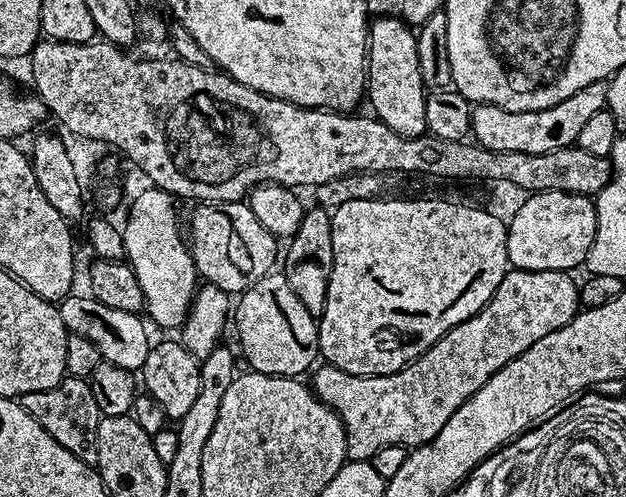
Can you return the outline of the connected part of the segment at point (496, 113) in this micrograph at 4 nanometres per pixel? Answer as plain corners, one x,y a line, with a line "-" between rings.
605,80
592,82
592,86
576,90
572,98
564,98
564,102
548,106
548,110
535,112
513,112
491,104
477,105
470,127
473,143
488,150
512,150
516,154
548,154
548,150
569,148
577,141
580,129
606,108
606,87

